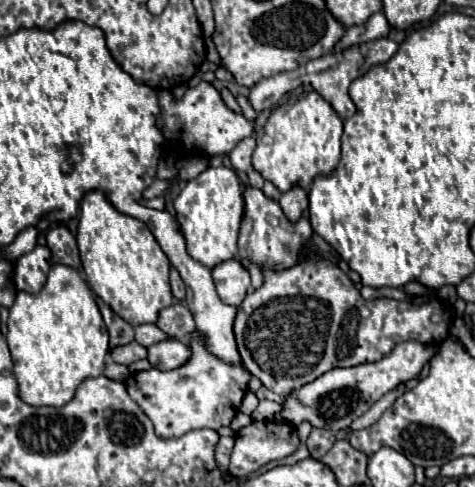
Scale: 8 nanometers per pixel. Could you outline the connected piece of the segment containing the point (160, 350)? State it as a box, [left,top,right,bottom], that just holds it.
[147,340,189,370]

